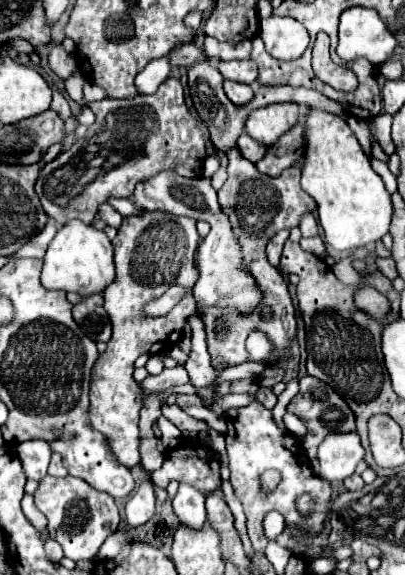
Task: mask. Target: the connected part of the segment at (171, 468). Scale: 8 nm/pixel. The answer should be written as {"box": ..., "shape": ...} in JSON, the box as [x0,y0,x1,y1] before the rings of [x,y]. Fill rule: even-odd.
{"box":[151,443,221,493],"shape":[[[181,443],[177,449],[167,453],[163,467],[151,473],[155,487],[165,489],[171,479],[179,483],[189,483],[203,493],[211,493],[221,485],[219,461],[213,459],[211,451],[195,449]]]}

